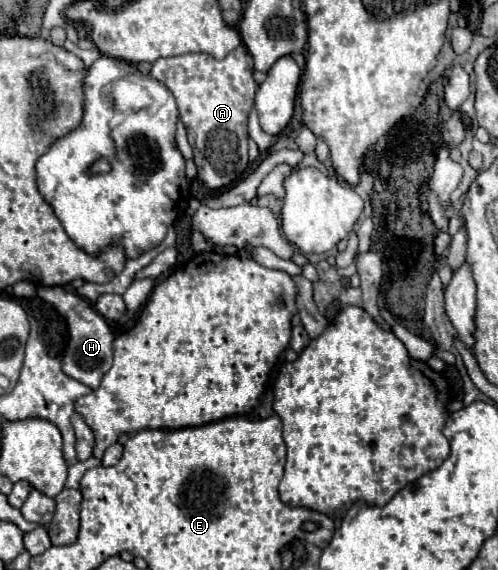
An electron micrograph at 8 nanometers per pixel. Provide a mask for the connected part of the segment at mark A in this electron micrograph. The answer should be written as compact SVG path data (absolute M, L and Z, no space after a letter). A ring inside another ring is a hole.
M245 46L235 48L223 60L209 54L183 54L159 58L151 76L163 82L175 96L181 122L187 128L193 150L199 150L205 160L195 160L199 178L211 190L227 188L247 168L247 116L253 108L257 84L253 80L253 58Z

